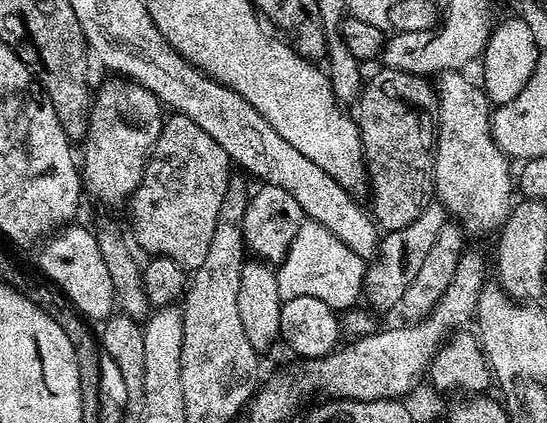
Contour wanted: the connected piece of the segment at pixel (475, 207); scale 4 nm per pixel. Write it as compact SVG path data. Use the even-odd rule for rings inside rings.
M444 72L438 82L438 129L436 131L436 173L434 175L434 194L439 205L449 215L458 219L460 226L469 235L488 234L499 231L512 211L514 197L514 170L511 170L510 159L492 139L492 110L487 94L479 85L476 86L464 72Z

